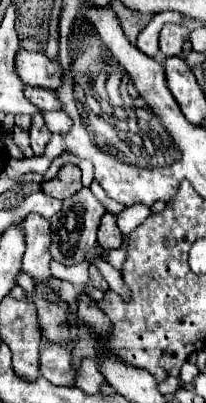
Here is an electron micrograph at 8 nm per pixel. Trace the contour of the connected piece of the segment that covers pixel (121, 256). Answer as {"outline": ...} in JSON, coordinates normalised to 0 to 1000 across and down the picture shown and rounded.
{"outline":[[[597,583],[597,603],[578,618],[539,620],[519,625],[515,645],[558,667],[592,667],[592,658],[612,640],[612,613],[621,605],[621,583]]]}

